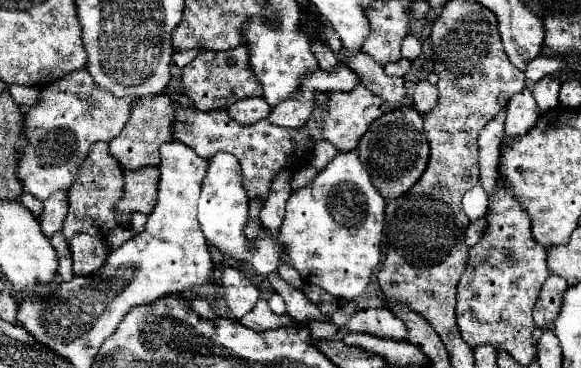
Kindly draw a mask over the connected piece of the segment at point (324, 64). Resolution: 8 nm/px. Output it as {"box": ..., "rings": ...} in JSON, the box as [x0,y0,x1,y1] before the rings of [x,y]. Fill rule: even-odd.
{"box":[310,39,338,69],"rings":[[[312,39],[310,41],[310,49],[312,49],[314,57],[318,59],[318,67],[320,69],[334,69],[334,63],[338,63],[336,57],[334,57],[334,53],[326,45],[322,45],[320,41]]]}

